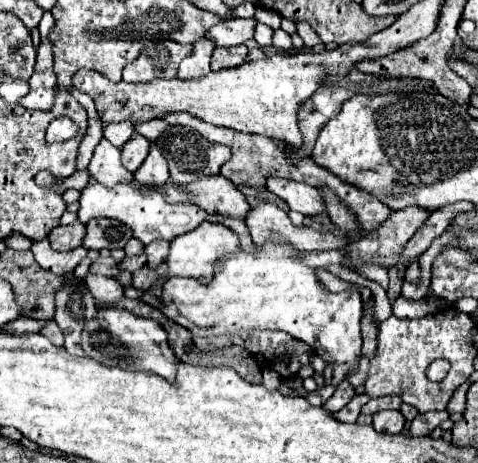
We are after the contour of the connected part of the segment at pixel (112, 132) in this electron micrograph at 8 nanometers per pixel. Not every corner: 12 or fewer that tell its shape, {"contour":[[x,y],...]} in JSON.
{"contour":[[129,121],[109,123],[103,135],[111,145],[123,147],[133,135]]}

